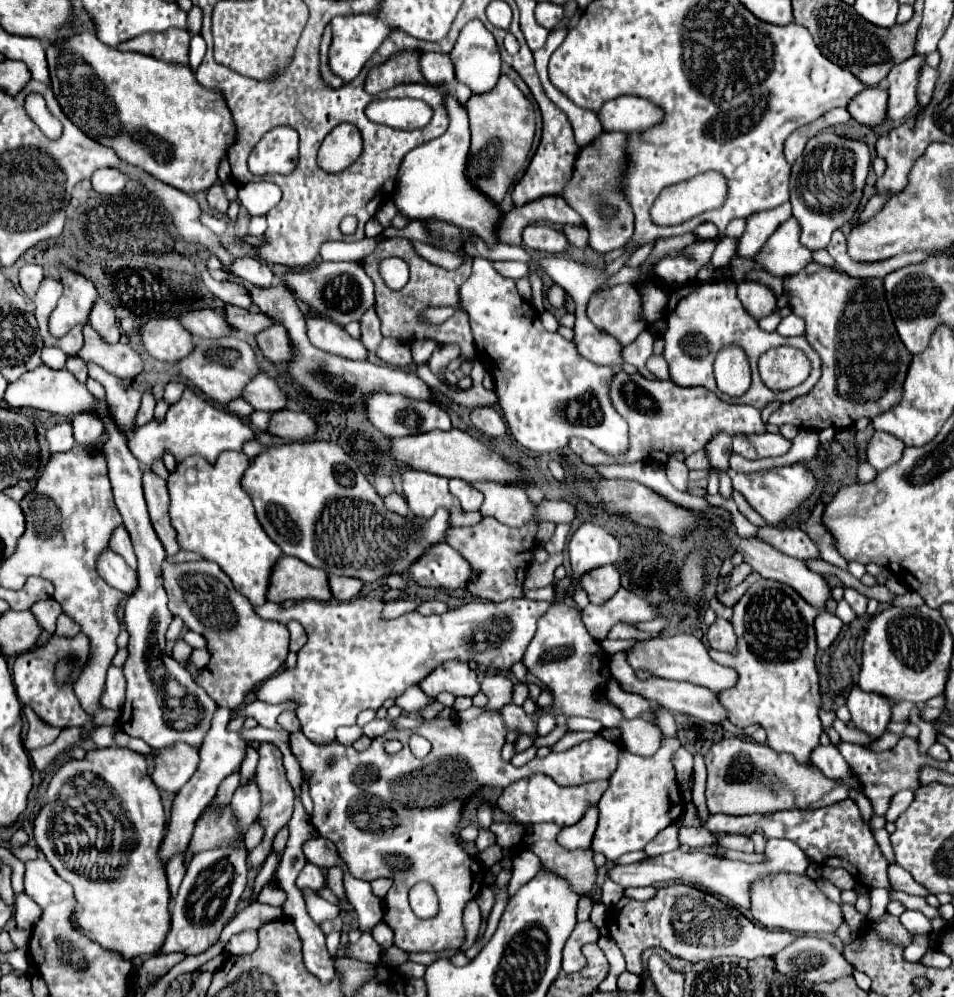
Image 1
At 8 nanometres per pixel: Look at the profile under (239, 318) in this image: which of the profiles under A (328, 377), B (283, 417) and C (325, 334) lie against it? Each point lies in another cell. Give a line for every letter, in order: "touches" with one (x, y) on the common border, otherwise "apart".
A: touches (265, 313)
B: apart
C: apart

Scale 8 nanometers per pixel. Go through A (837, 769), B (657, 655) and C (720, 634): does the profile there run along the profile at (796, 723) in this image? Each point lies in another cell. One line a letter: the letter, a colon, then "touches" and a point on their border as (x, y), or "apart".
A: touches (812, 751)
B: touches (728, 666)
C: touches (735, 642)

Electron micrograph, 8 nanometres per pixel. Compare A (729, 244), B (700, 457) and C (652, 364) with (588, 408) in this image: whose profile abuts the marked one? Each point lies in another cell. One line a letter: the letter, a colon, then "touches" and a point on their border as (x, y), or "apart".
A: apart
B: apart
C: apart

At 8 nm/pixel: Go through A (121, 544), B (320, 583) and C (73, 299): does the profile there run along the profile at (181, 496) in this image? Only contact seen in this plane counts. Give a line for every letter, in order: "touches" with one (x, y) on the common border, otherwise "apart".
A: apart
B: touches (269, 576)
C: apart

